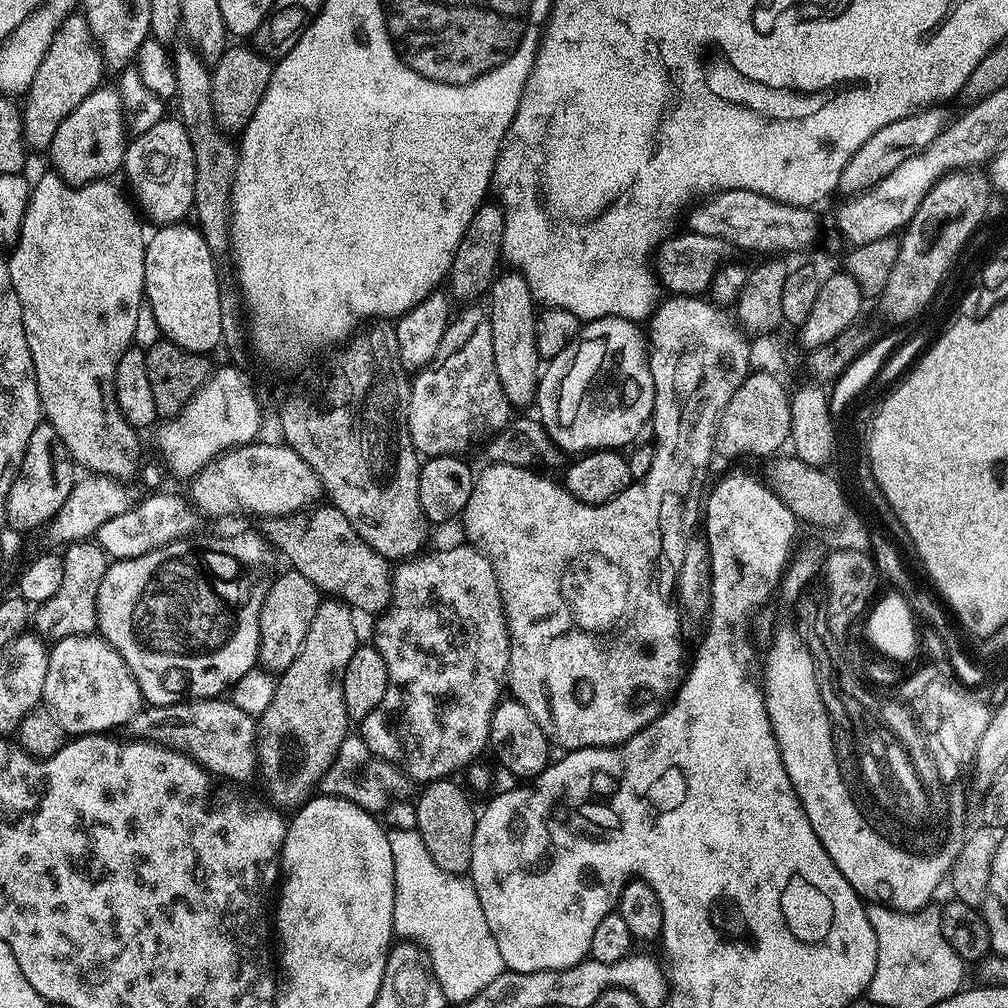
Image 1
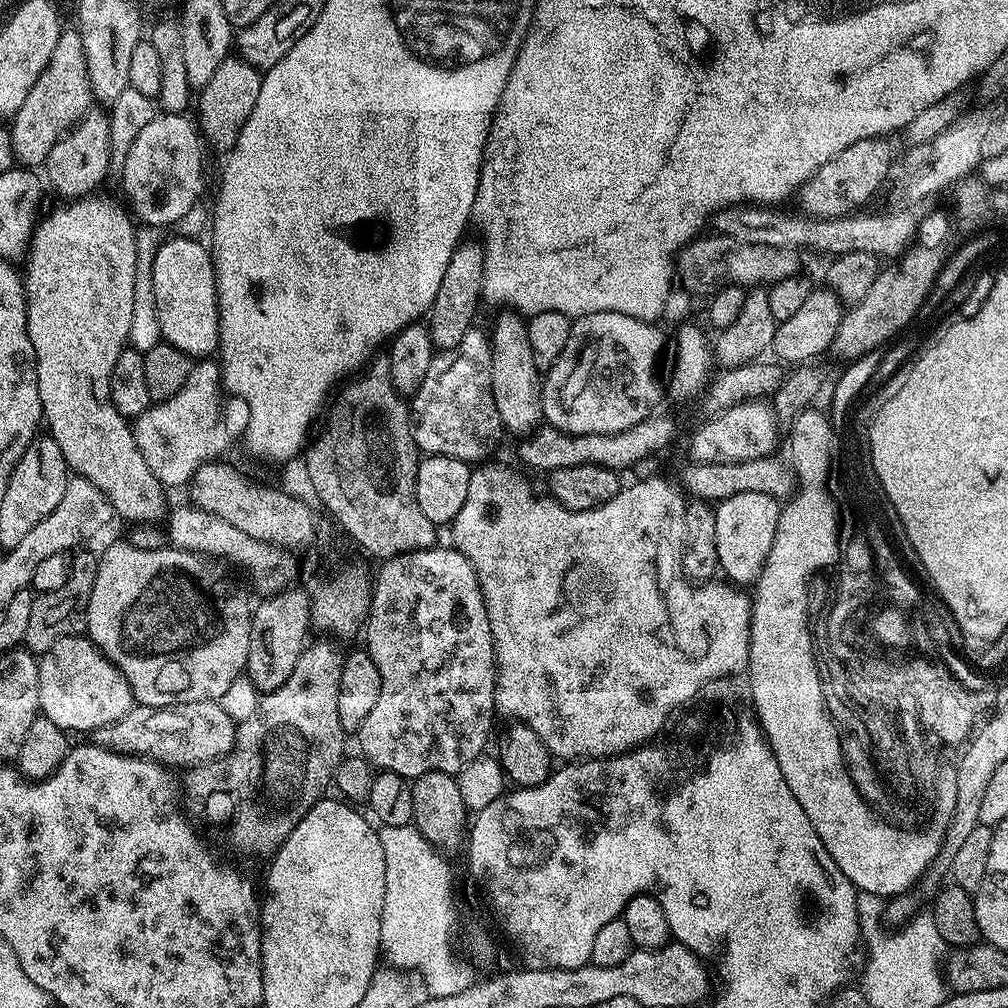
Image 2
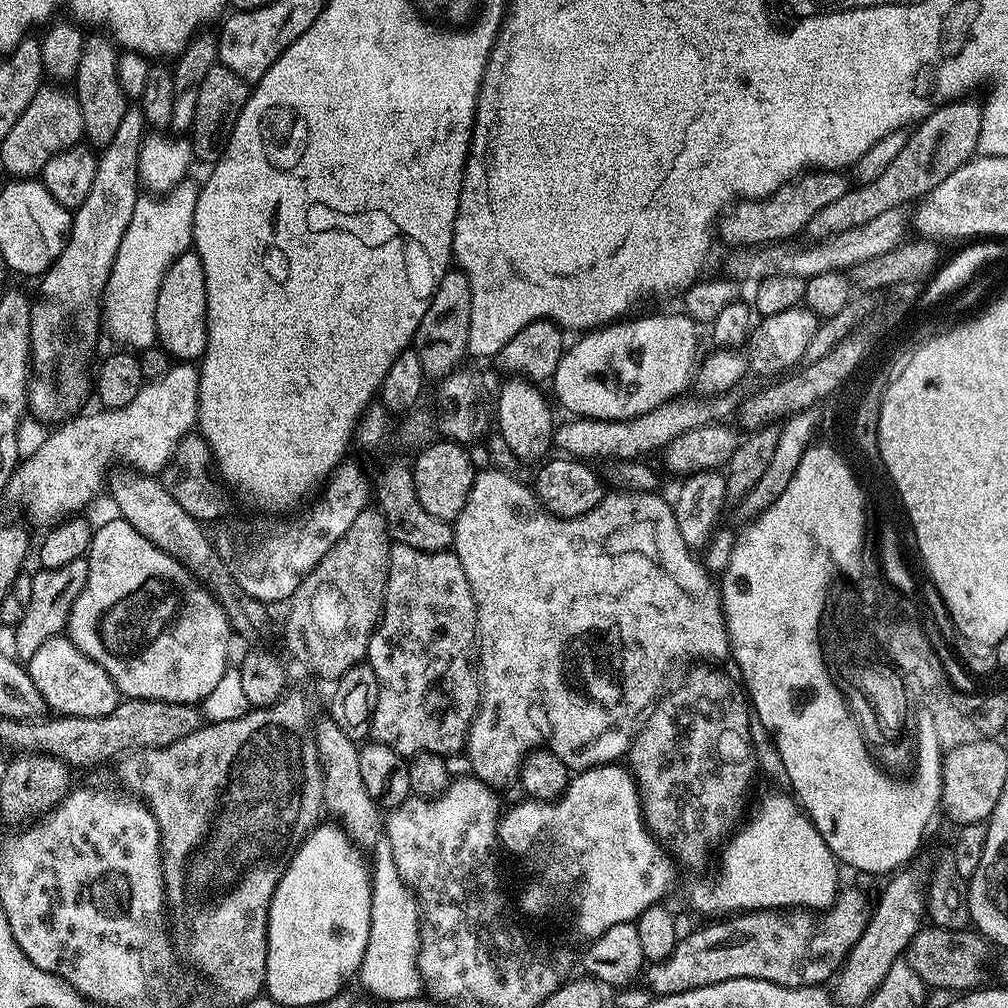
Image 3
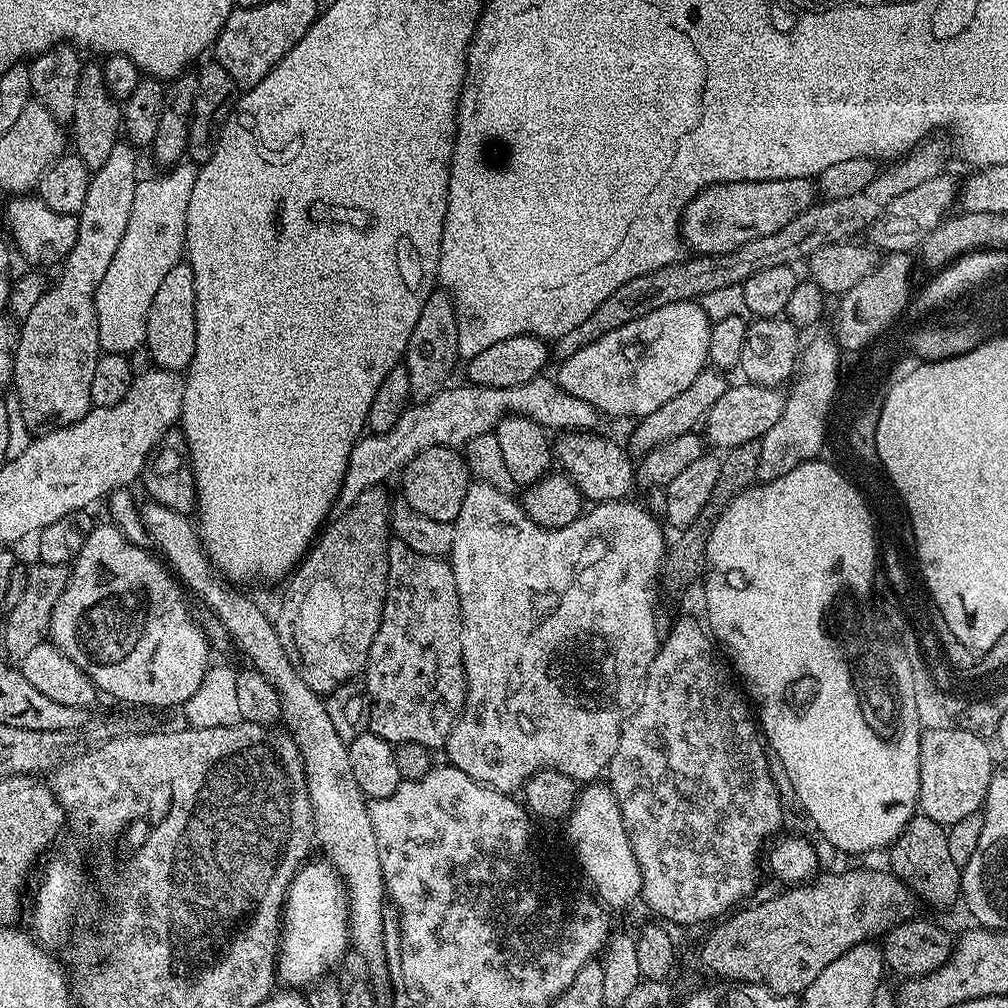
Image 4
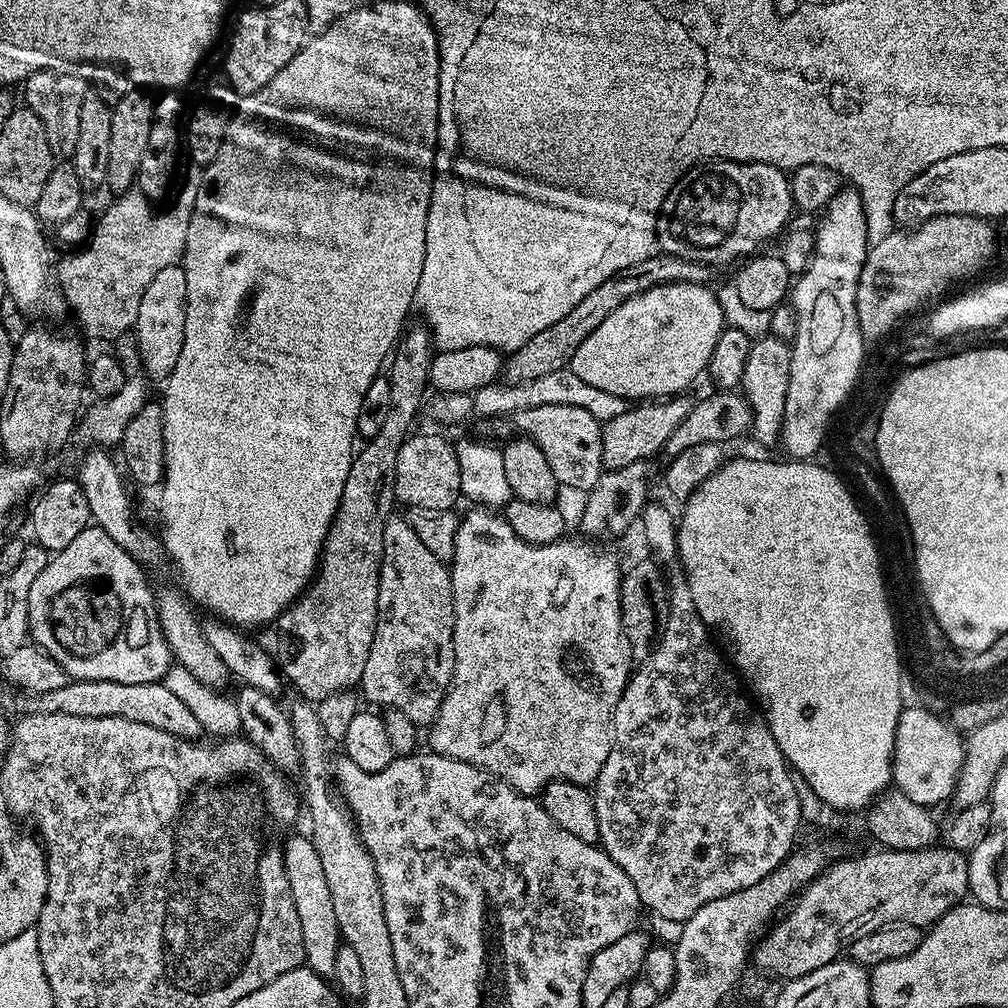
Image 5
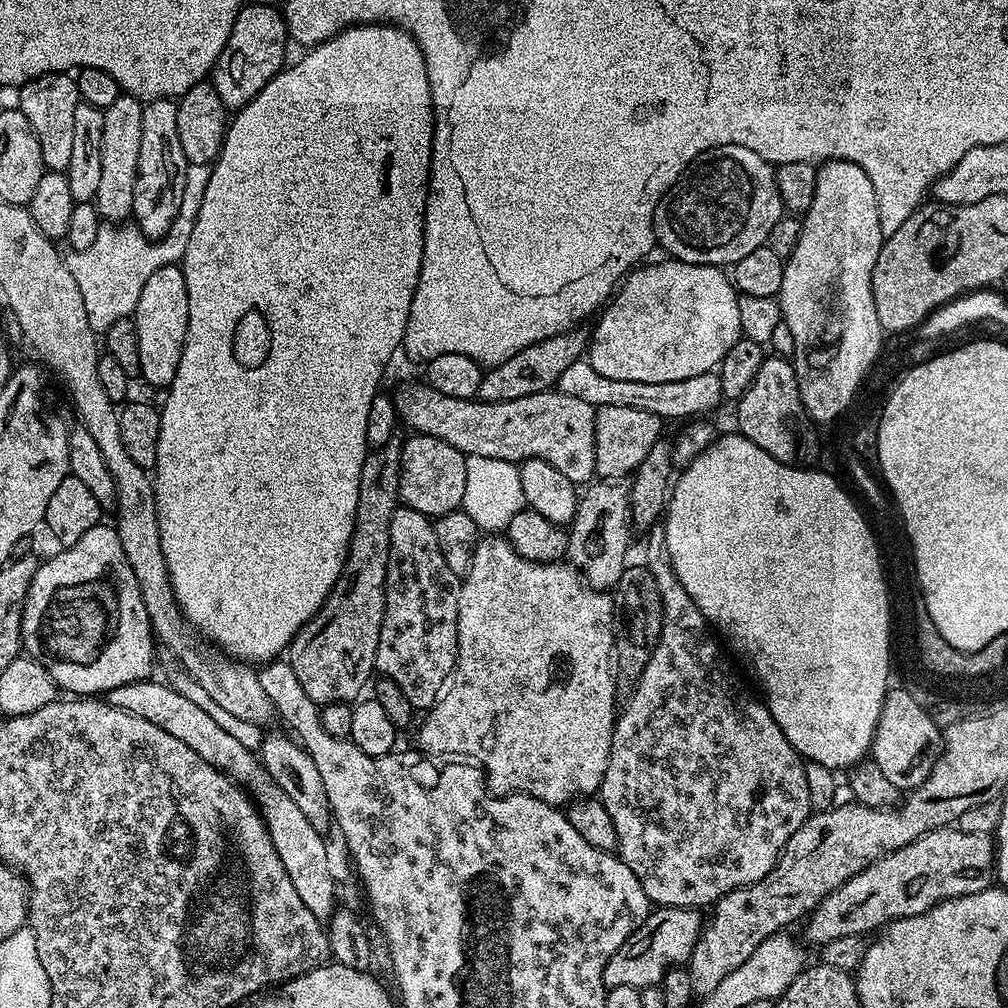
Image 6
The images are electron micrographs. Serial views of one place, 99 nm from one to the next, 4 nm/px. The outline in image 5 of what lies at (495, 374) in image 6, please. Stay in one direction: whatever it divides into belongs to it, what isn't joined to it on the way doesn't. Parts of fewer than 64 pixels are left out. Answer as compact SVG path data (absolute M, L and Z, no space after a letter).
M657 254L646 262L635 264L613 280L602 282L602 286L586 294L586 298L562 322L547 328L542 334L536 334L534 338L530 338L530 342L526 342L526 346L511 353L502 373L503 383L505 385L528 384L555 371L567 369L571 365L574 354L578 354L578 346L582 346L582 342L586 342L586 338L590 338L590 334L594 334L594 330L598 330L598 326L602 326L602 322L606 322L606 318L614 314L618 306L622 306L622 302L659 283L673 284L679 280L707 281L708 272L709 269L705 265L698 264L694 260L683 260L667 254Z

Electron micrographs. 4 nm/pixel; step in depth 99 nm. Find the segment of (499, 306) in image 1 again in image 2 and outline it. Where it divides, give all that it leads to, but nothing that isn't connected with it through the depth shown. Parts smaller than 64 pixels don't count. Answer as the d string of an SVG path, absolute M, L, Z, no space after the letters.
M503 311L496 325L493 326L492 332L490 331L490 343L492 346L492 365L490 366L490 374L492 375L492 393L494 394L494 406L498 406L498 414L500 420L504 424L505 429L509 433L511 432L524 432L520 434L528 434L533 430L541 427L542 421L544 420L544 411L542 410L542 398L540 397L540 389L542 387L542 370L538 366L534 366L534 350L530 350L530 334L528 333L528 325L525 317L511 311Z

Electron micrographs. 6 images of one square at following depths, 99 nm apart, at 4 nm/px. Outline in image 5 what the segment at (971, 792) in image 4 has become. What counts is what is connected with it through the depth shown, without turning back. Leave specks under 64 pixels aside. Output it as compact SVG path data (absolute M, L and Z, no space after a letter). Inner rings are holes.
M927 707L905 708L901 711L892 751L892 779L898 782L898 791L906 794L910 802L933 806L943 800L953 799L957 780L963 770L965 741L946 721L939 720L944 718L935 711L928 711ZM904 748L908 751L905 760ZM920 752L924 752L924 756L920 756Z

